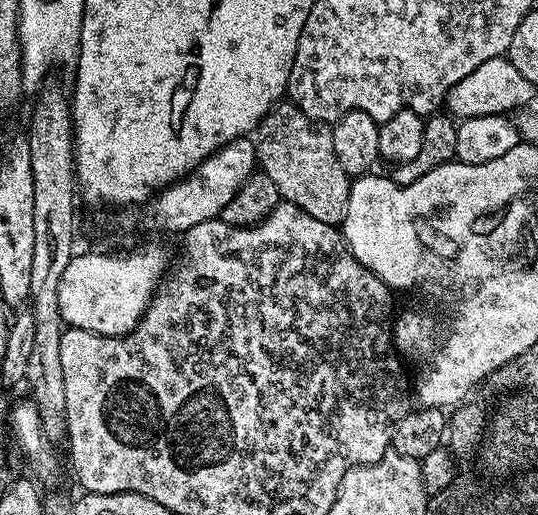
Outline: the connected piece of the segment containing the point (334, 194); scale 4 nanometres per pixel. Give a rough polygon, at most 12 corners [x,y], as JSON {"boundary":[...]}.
{"boundary":[[283,100],[259,124],[282,201],[341,224],[352,178],[329,129]]}

